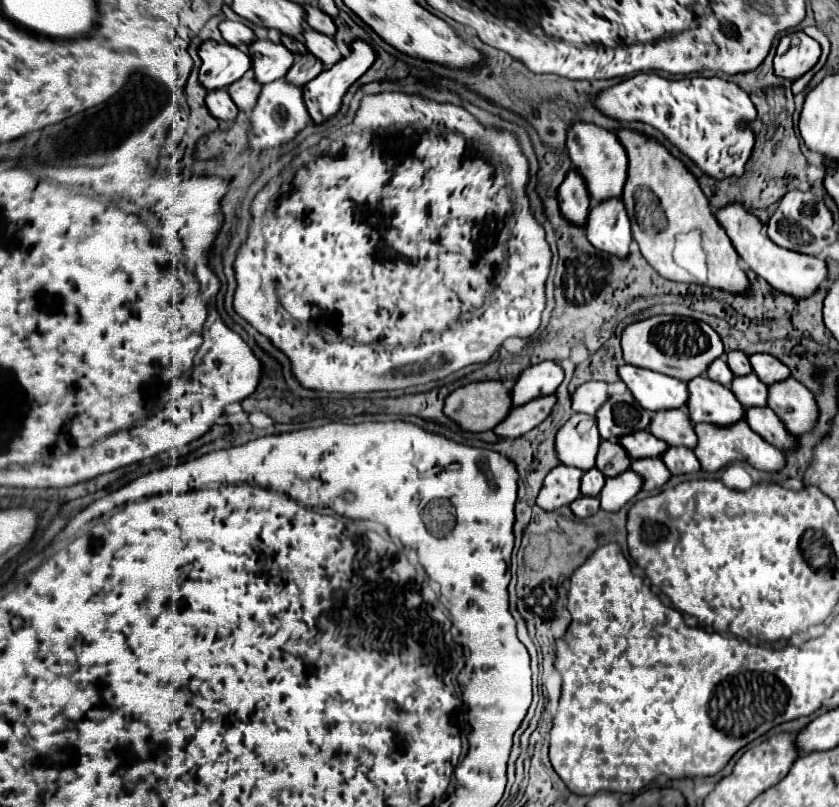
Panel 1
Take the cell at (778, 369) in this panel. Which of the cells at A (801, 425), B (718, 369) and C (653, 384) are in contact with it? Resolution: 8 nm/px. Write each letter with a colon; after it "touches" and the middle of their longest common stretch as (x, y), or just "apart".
A: touches (779, 381)
B: apart
C: apart

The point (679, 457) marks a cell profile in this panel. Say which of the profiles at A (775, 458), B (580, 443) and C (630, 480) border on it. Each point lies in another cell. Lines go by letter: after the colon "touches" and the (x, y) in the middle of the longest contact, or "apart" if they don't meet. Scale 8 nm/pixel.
A: touches (698, 459)
B: apart
C: apart

